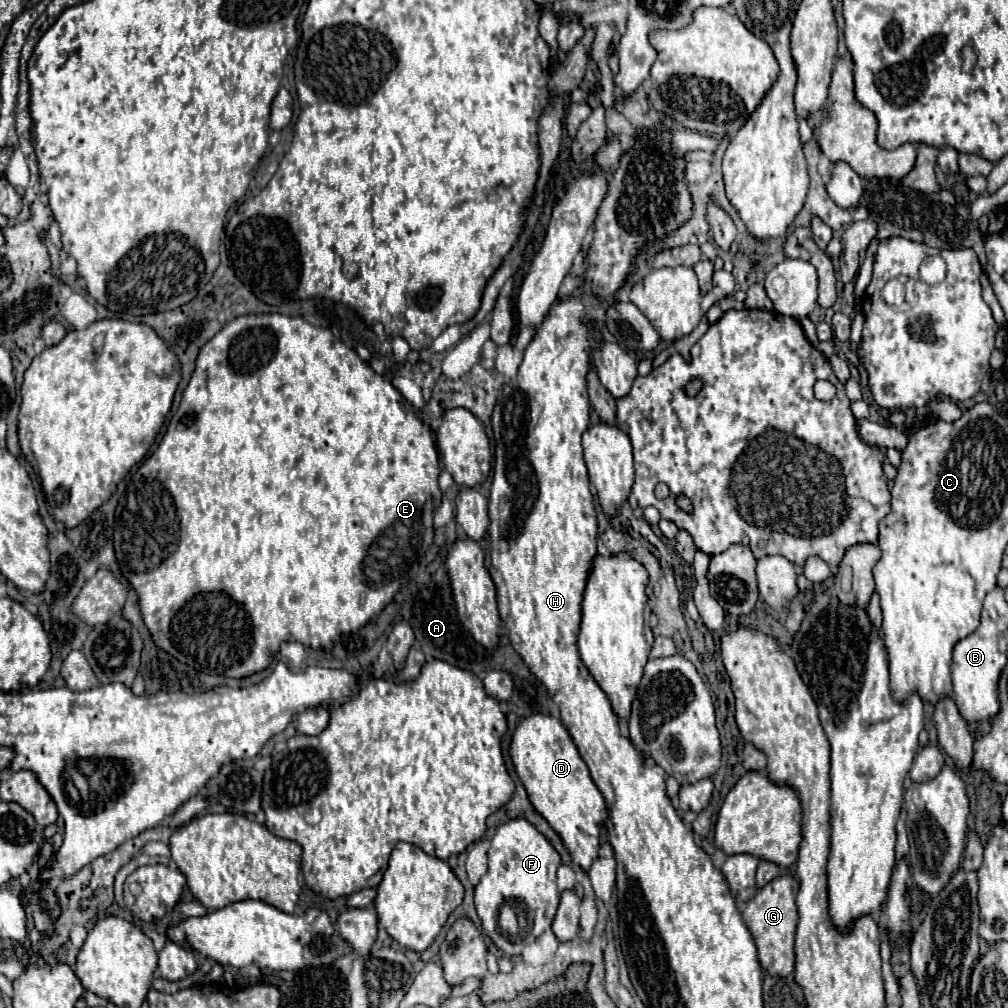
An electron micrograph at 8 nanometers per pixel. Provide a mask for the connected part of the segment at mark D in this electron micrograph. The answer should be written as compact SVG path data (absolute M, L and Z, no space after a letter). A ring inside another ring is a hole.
M535 712L519 720L509 748L517 776L521 778L527 796L535 810L551 824L551 828L563 838L573 862L583 870L589 870L597 858L597 848L605 842L607 808L601 792L589 776L589 768L579 756L569 732L559 718L551 714Z

